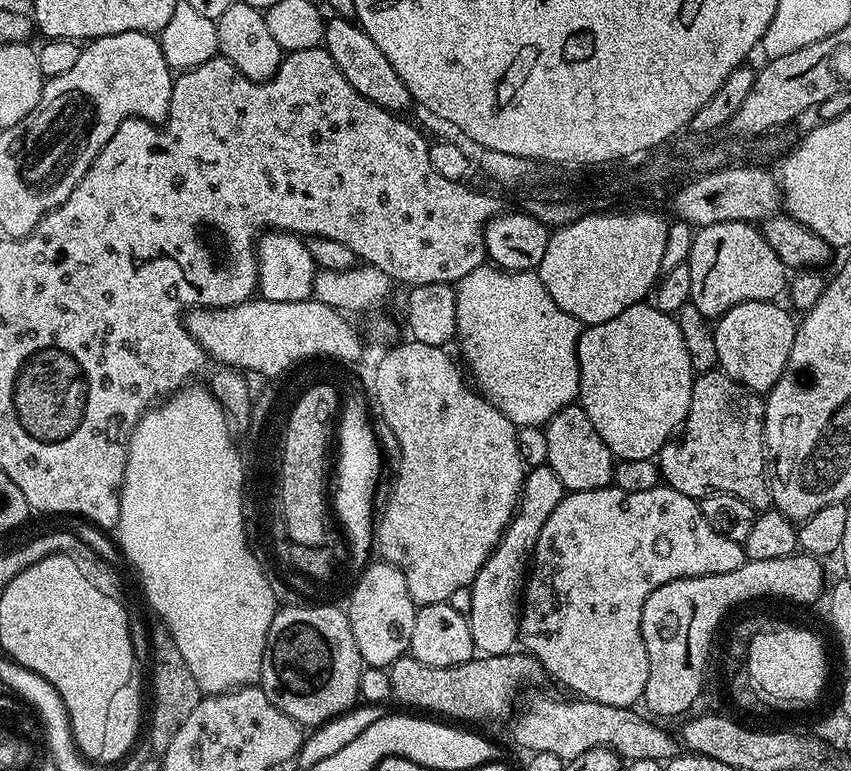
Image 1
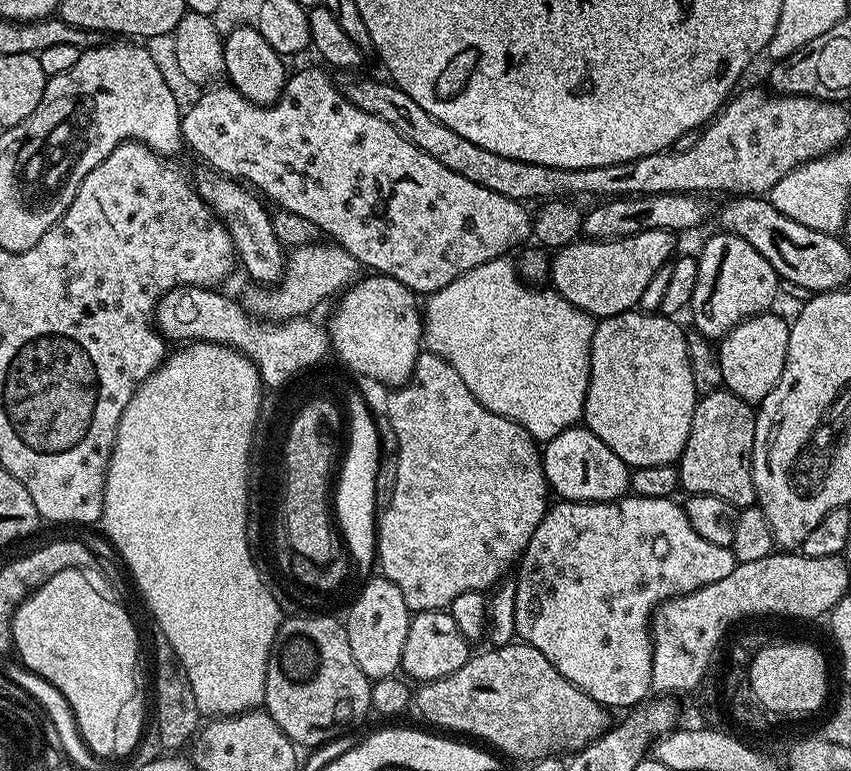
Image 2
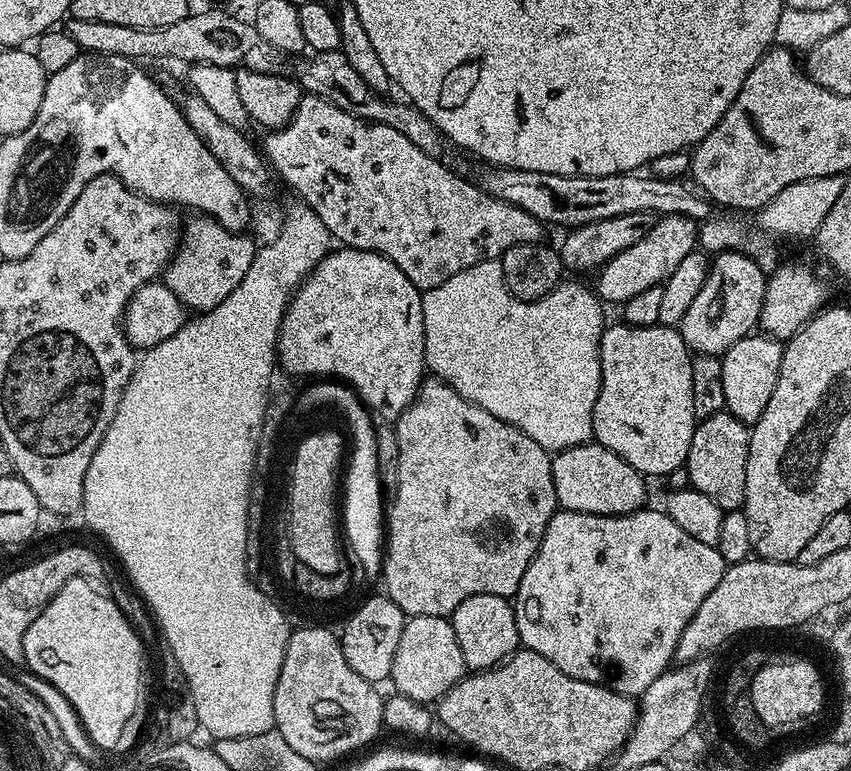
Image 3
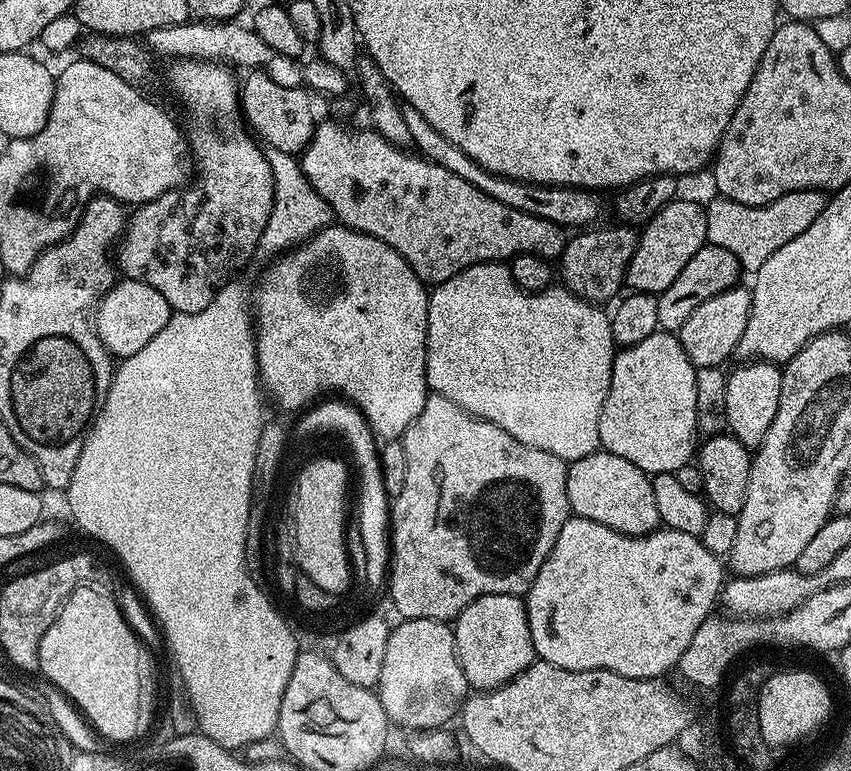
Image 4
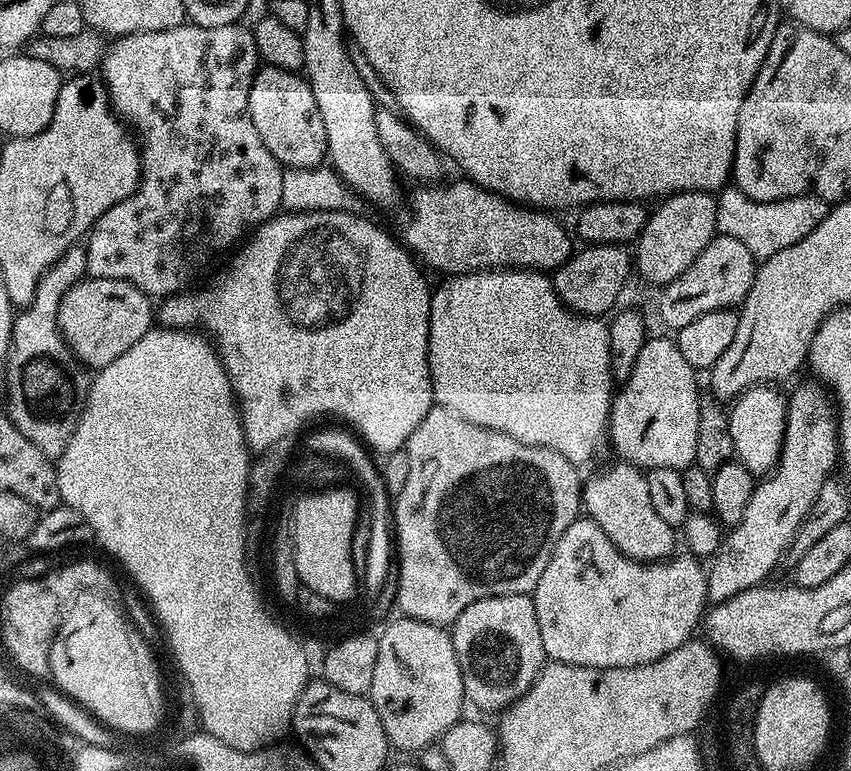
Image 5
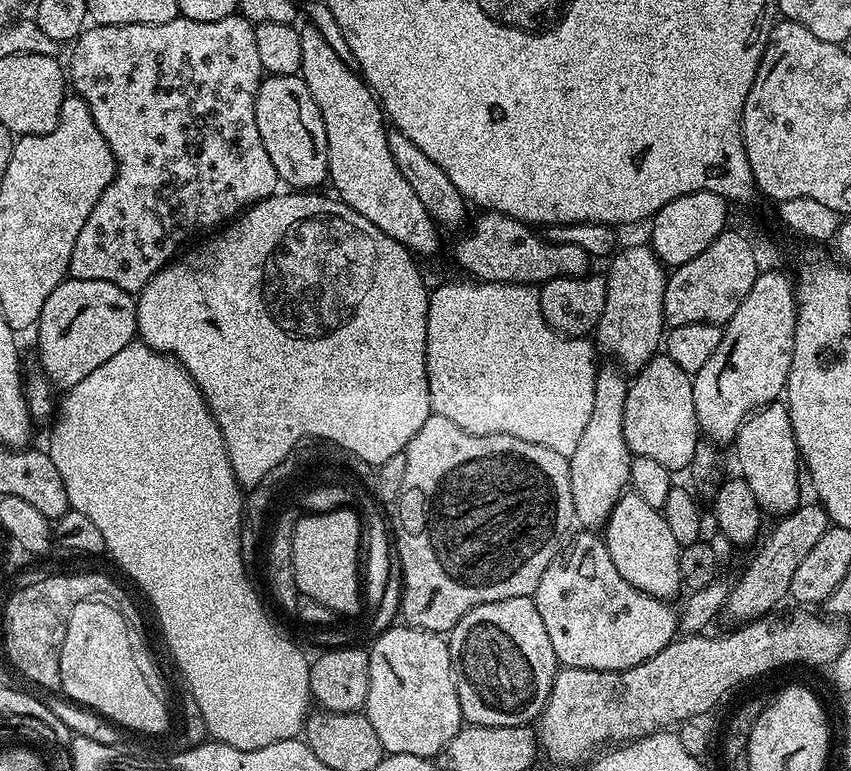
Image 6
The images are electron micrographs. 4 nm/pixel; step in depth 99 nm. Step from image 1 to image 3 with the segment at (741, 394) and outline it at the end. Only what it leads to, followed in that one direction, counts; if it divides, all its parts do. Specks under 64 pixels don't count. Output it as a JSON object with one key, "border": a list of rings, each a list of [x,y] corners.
{"border":[[[725,410],[699,421],[694,430],[694,438],[690,438],[686,465],[687,483],[702,494],[706,494],[706,498],[714,498],[719,508],[740,510],[744,507],[749,435],[749,425],[742,423]]]}

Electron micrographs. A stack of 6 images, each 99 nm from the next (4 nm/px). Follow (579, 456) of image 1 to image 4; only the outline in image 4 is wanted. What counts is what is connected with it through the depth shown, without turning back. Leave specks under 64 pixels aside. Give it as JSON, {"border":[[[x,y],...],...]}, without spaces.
{"border":[[[597,450],[568,464],[566,494],[572,516],[581,516],[610,526],[627,536],[646,536],[661,527],[658,506],[654,506],[654,486],[649,473],[638,470],[634,462]]]}

